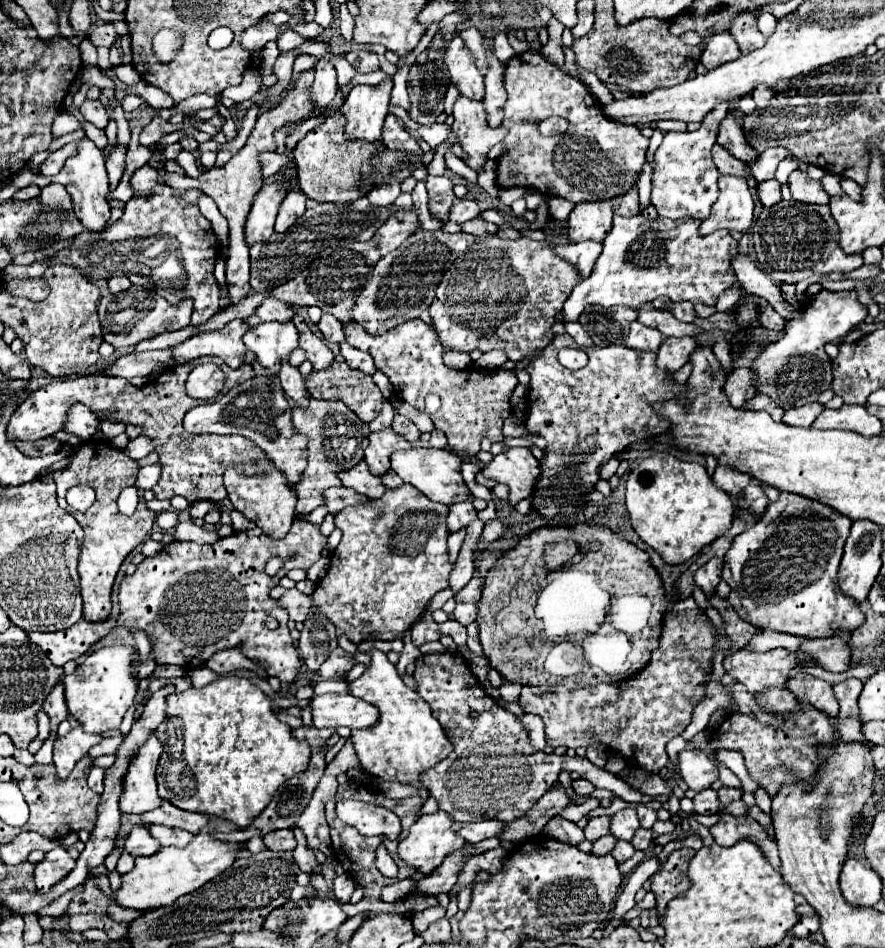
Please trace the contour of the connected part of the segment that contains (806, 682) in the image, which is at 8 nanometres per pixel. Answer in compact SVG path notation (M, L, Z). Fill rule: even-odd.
M798 672L794 678L790 678L786 682L786 688L790 688L790 692L794 696L798 696L804 702L810 702L816 710L822 710L830 716L838 714L838 700L834 698L832 692L832 684L818 680L810 674Z

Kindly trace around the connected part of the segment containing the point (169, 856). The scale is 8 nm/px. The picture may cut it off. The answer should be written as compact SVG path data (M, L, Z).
M210 822L206 830L200 830L198 836L192 838L190 846L160 848L158 854L138 856L134 870L122 876L122 886L114 894L114 900L124 908L134 908L134 910L170 906L172 902L176 902L176 898L188 894L190 890L198 890L198 886L204 886L212 878L222 874L226 868L232 866L234 858L238 858L238 854L244 850L244 844L222 842L214 838L212 828L214 828L214 822Z

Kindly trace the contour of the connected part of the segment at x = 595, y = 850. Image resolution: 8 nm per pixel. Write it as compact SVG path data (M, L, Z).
M602 836L602 838L598 838L592 844L592 854L594 856L606 856L606 854L610 854L610 850L614 848L614 842L616 842L614 836Z

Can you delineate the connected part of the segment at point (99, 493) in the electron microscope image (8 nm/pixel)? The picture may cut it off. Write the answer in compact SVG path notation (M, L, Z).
M88 440L88 442L80 444L78 448L74 448L72 456L68 458L66 468L52 472L52 478L58 486L58 502L62 506L66 504L64 496L66 496L70 486L88 484L96 490L94 506L90 506L86 512L76 512L76 510L70 512L78 520L78 524L84 528L84 542L82 542L80 562L78 562L78 572L82 578L84 618L90 622L98 622L98 620L108 618L108 614L110 614L110 592L112 592L112 584L114 584L114 578L118 574L118 568L124 562L124 558L140 542L144 542L144 538L150 534L154 520L156 520L156 512L146 508L146 500L142 498L142 490L138 490L140 502L138 502L138 508L132 516L120 514L120 510L116 506L118 494L126 486L134 486L138 470L140 470L138 462L132 460L130 456L126 456L124 450L114 448L108 442Z

